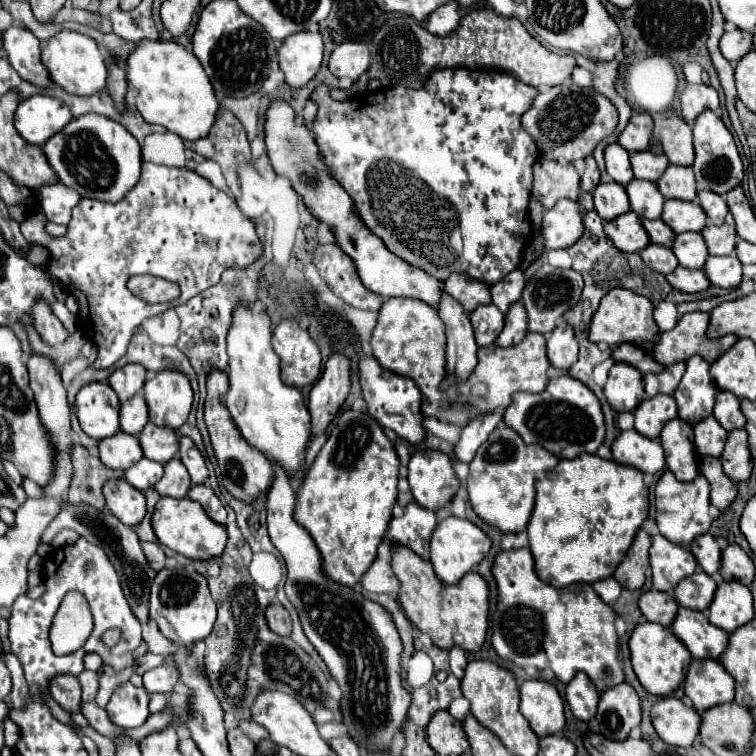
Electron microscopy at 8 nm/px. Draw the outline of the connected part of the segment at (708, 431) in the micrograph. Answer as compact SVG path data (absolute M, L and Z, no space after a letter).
M706 417L698 425L694 425L694 445L698 455L720 457L726 443L726 435L728 431L714 417Z

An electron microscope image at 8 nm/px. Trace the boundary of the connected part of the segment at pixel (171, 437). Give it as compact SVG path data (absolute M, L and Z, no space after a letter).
M148 423L140 435L144 457L166 463L178 453L178 433L172 429L164 429L158 425Z

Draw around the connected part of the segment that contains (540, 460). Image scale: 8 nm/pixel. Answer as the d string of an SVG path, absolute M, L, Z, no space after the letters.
M498 425L484 445L476 451L470 463L470 477L466 481L466 491L474 513L488 525L498 527L502 533L522 533L526 531L528 519L534 509L534 479L538 469L554 469L558 463L556 455L540 449L540 445L524 445L518 433Z

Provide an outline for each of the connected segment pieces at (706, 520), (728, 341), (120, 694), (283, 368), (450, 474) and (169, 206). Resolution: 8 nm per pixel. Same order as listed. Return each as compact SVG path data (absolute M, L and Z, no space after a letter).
M664 471L664 475L660 477L656 485L656 523L658 523L660 533L668 541L682 547L690 545L694 537L704 535L712 523L708 515L708 507L710 507L708 493L710 493L710 485L702 475L698 475L690 483L680 483L670 471Z
M686 313L678 319L676 327L660 333L652 357L660 365L672 365L678 361L688 361L692 355L700 355L704 361L714 363L722 353L726 353L734 343L736 335L724 335L720 339L708 339L708 313Z
M126 681L112 693L106 711L110 721L122 729L140 727L150 715L148 691L144 687L134 687L130 681Z
M284 319L274 329L272 347L280 357L280 375L284 383L302 389L318 381L322 361L318 345L296 321Z
M420 449L410 457L408 483L414 501L434 511L444 507L460 489L460 481L452 469L452 459L434 449Z
M142 163L142 177L130 189L130 193L120 203L104 203L94 199L80 199L76 205L76 213L72 213L72 221L68 223L68 231L64 237L52 237L46 233L46 215L42 209L36 213L28 213L20 225L20 231L28 243L42 245L50 251L48 267L50 275L76 299L78 311L78 327L86 335L86 339L96 343L98 359L94 361L96 369L108 369L124 357L132 335L140 329L142 321L154 315L164 313L170 303L150 305L138 297L134 297L126 281L132 275L154 275L166 281L174 281L180 287L180 297L172 301L172 305L182 305L198 293L220 281L224 269L244 269L250 263L262 257L262 243L256 235L254 223L240 211L236 199L228 193L216 189L208 179L196 175L190 169L166 167L156 163Z

